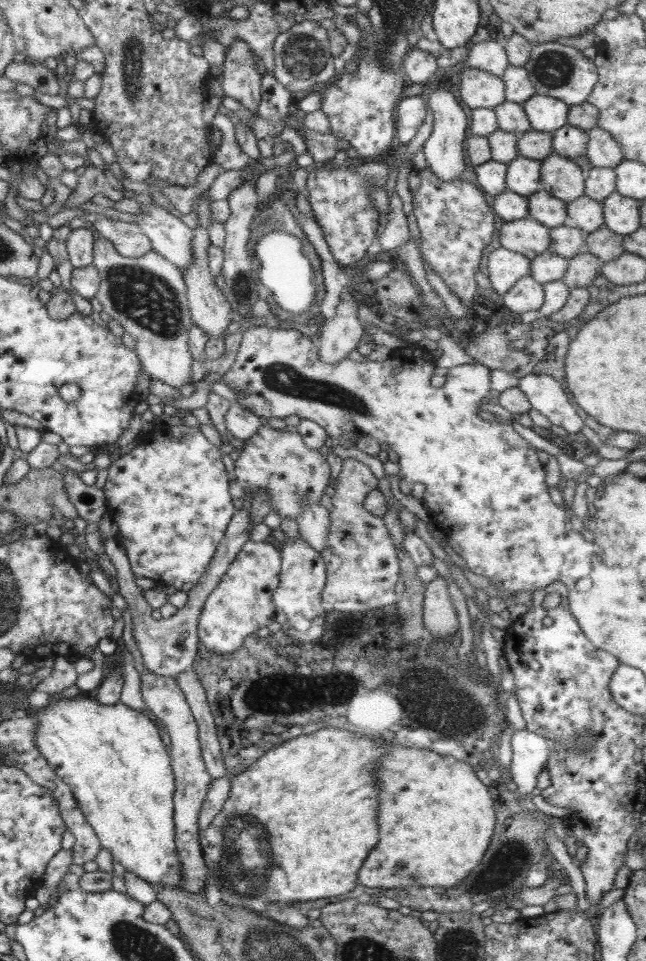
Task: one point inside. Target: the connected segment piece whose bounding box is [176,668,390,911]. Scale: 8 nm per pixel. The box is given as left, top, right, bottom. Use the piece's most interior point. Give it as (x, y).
(315, 794)

